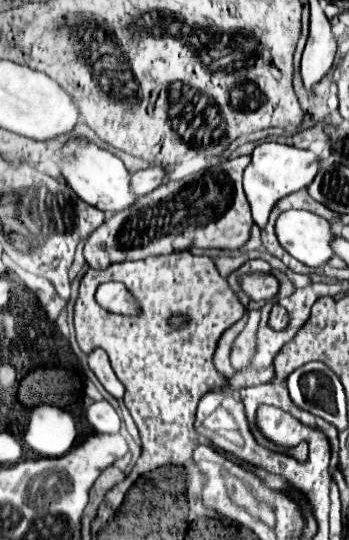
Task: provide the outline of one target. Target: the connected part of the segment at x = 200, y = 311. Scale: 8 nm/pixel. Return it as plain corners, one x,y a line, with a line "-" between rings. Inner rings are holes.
190,251
160,255
160,257
146,257
142,261
114,263
104,271
88,269
88,273
82,277
80,295
74,305
74,327
76,327
78,345
86,355
92,351
92,345
98,345
108,353
114,373
126,387
124,403
130,415
134,417
142,437
142,455
126,481
134,483
142,473
150,473
160,465
184,465
184,469
188,471
194,467
192,451
200,443
200,435
194,433
196,405
208,391
228,385
228,379
214,367
212,359
222,333
228,327
232,327
236,321
240,321
244,313
246,313
246,307
234,295
228,281
218,273
214,261
207,256
193,255
-
106,281
124,281
130,293
134,293
134,297
142,303
144,313
140,317
120,317
104,311
96,303
94,293
96,293
96,287
-
174,313
184,313
190,317
188,325
180,331
168,325
168,319

